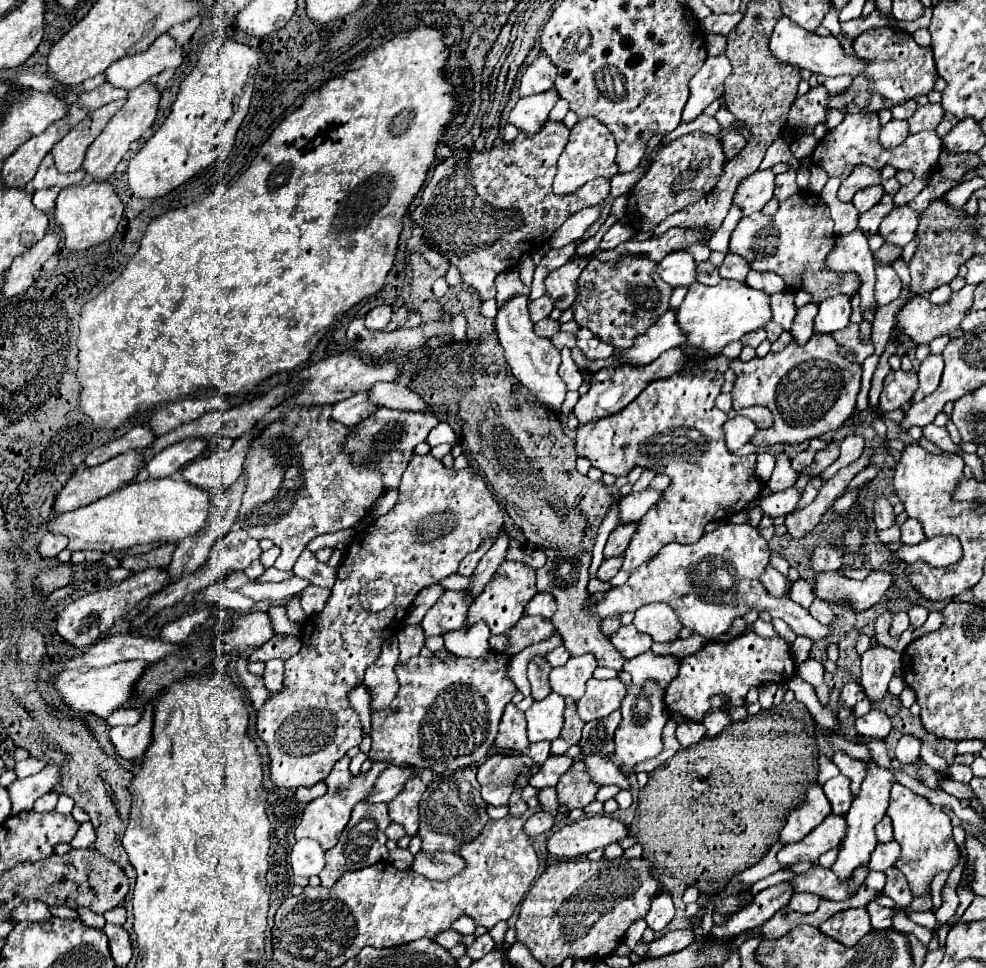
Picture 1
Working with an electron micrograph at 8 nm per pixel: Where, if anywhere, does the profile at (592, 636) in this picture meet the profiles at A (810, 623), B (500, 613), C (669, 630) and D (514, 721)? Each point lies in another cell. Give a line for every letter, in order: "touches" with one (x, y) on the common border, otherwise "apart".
A: touches (586, 610)
B: touches (535, 582)
C: apart
D: apart

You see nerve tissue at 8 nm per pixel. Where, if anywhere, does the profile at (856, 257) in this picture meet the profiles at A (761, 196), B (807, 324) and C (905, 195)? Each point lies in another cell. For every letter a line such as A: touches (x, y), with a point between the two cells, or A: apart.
A: apart
B: apart
C: apart

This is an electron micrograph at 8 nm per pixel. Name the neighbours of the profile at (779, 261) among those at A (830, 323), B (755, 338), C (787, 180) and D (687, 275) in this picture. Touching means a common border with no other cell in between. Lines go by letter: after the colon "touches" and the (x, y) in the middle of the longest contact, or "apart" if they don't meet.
A: touches (836, 294)
B: apart
C: touches (790, 196)
D: apart

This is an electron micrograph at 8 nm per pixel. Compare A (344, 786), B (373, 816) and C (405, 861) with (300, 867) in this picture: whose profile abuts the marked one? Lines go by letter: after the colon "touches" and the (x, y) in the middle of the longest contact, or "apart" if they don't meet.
A: touches (314, 839)
B: touches (324, 863)
C: apart

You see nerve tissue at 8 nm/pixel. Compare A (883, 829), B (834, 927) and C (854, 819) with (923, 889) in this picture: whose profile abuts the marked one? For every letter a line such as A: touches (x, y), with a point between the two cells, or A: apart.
A: touches (891, 824)
B: apart
C: touches (889, 797)

